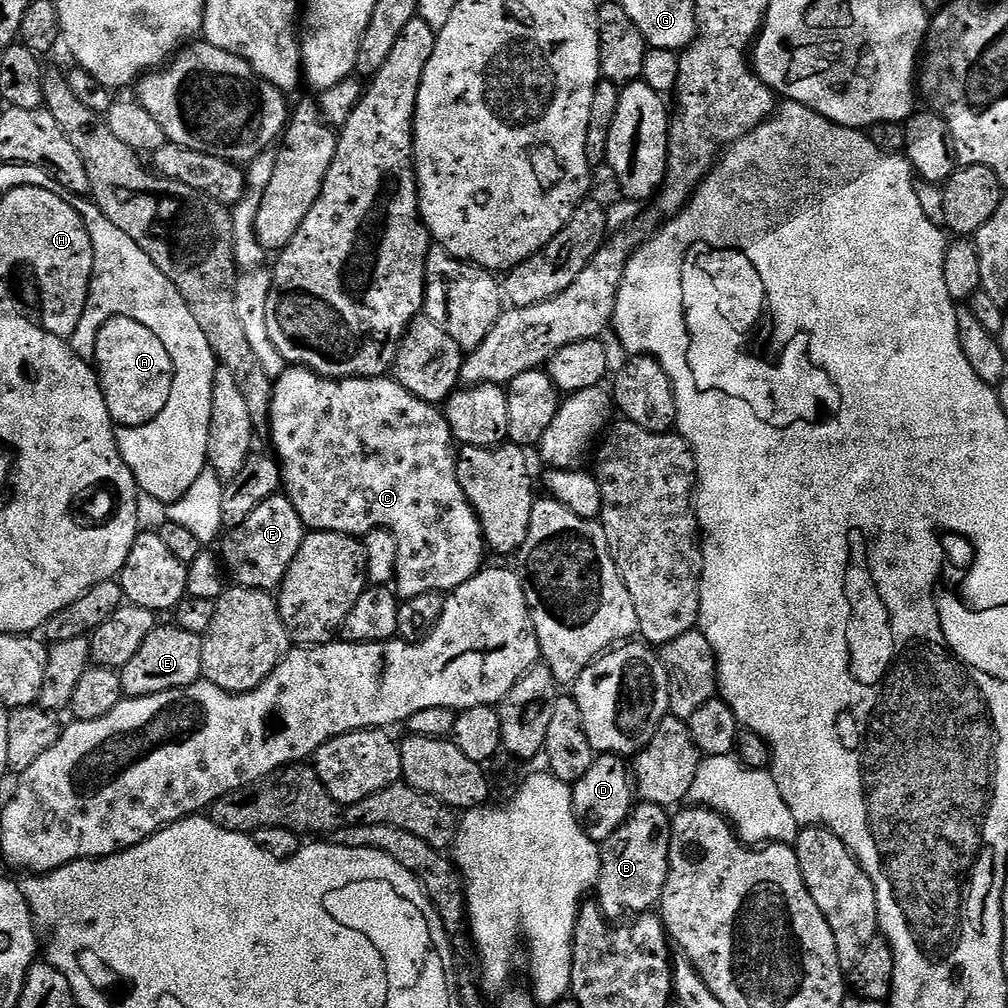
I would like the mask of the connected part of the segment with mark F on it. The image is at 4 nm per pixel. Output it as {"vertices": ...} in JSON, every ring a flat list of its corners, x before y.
{"vertices":[[283,494,271,496,258,506,258,510,251,512,242,526,223,533,223,567,239,587,275,593,286,578,286,570,290,570,290,562,294,562,305,535,306,529,298,510,294,510,294,502]]}

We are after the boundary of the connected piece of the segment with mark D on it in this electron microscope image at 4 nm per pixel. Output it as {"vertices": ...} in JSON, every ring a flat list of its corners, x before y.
{"vertices":[[597,755,590,770,586,770,571,789,574,814,584,827,585,834,597,842,610,838,610,834,626,822,634,807,634,780,630,775,629,761,623,756]]}

